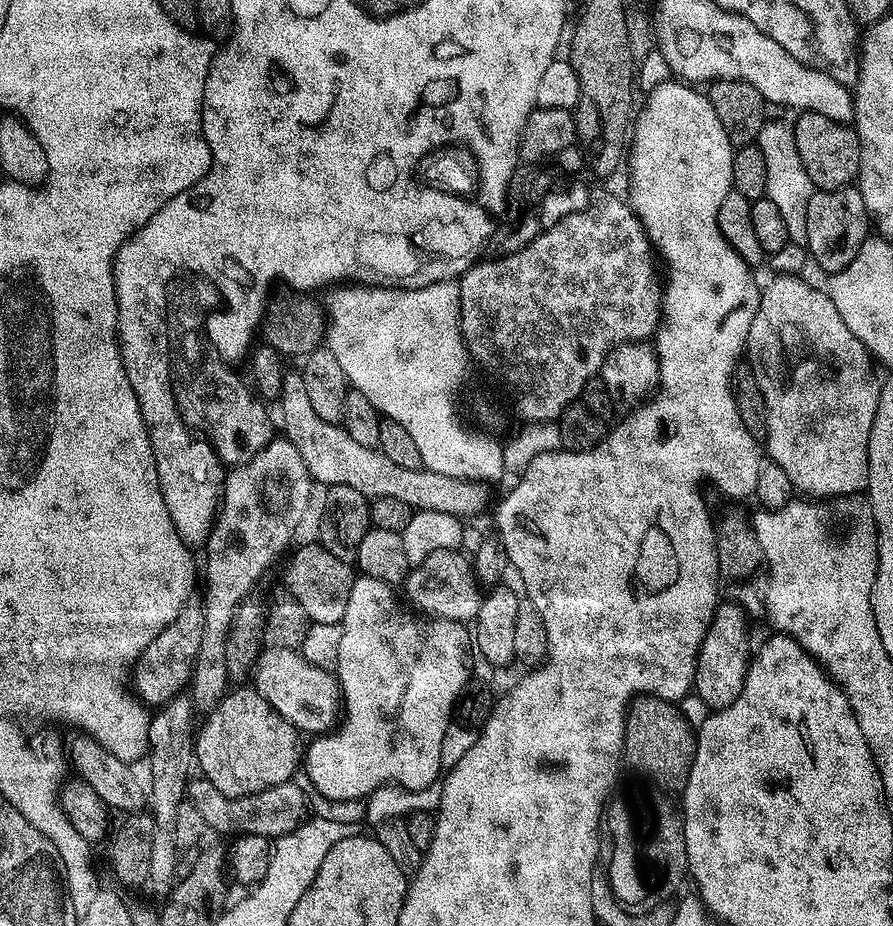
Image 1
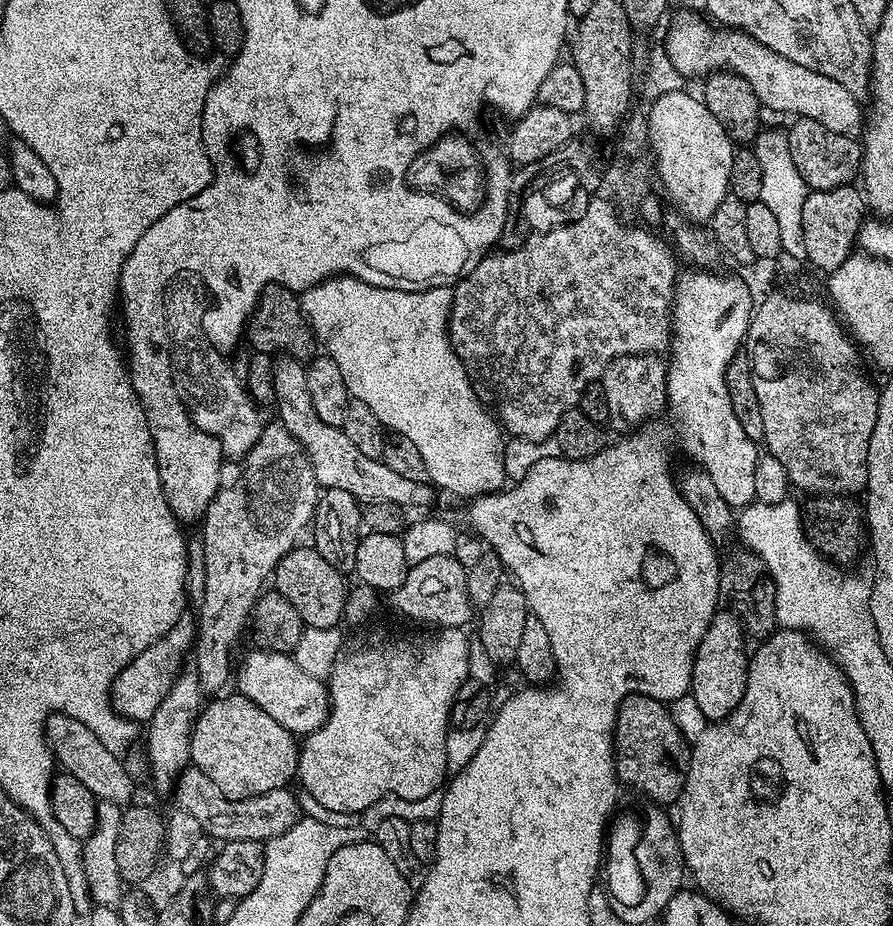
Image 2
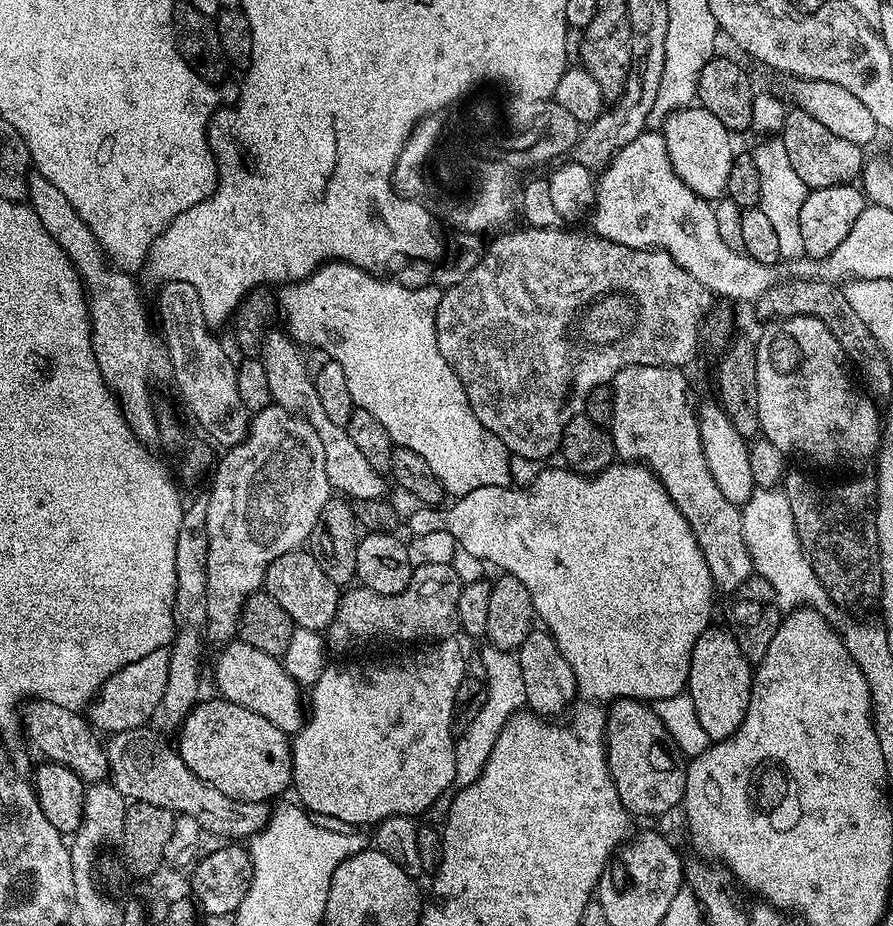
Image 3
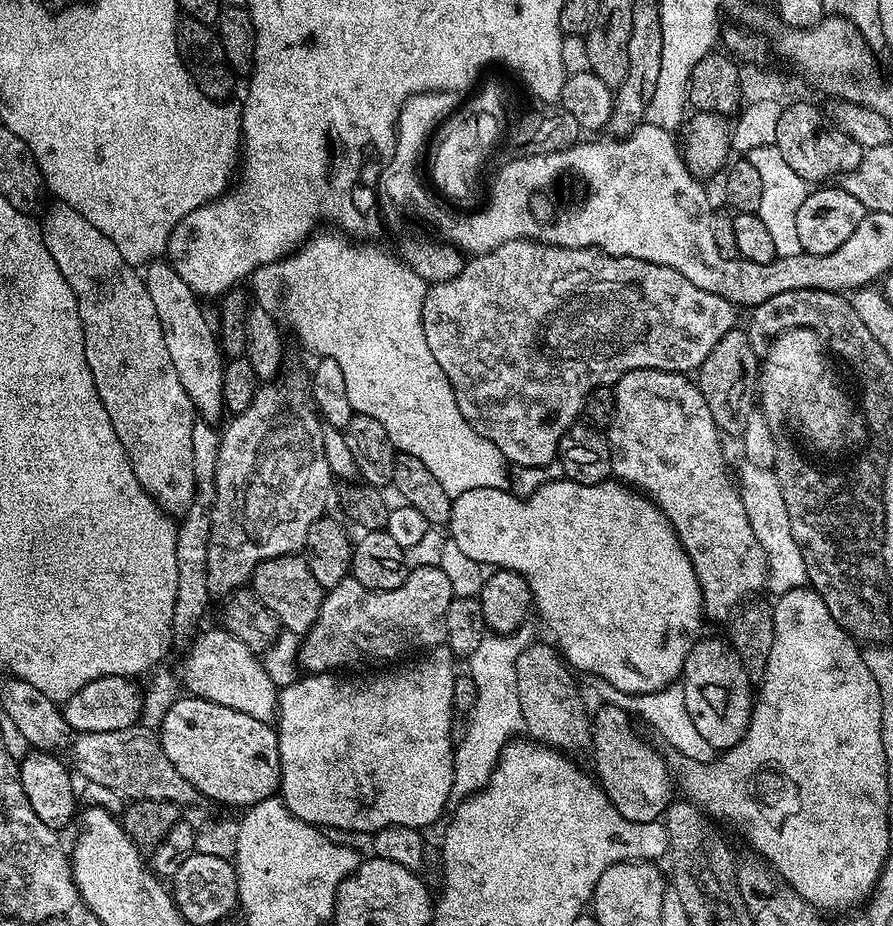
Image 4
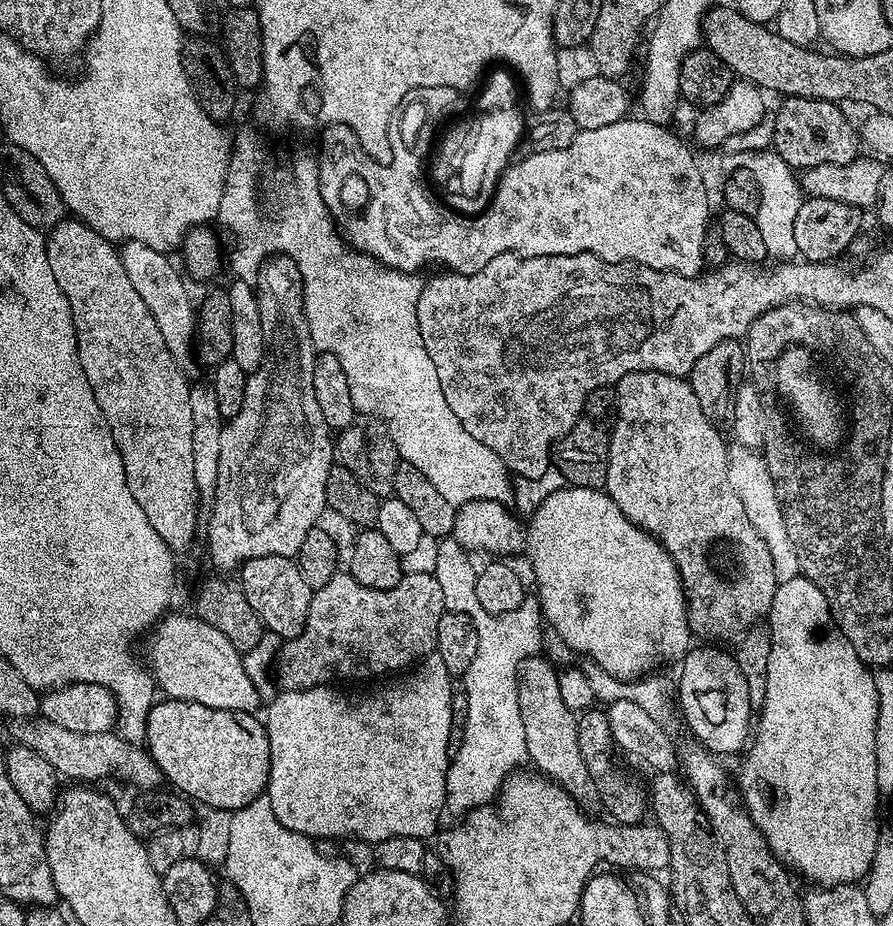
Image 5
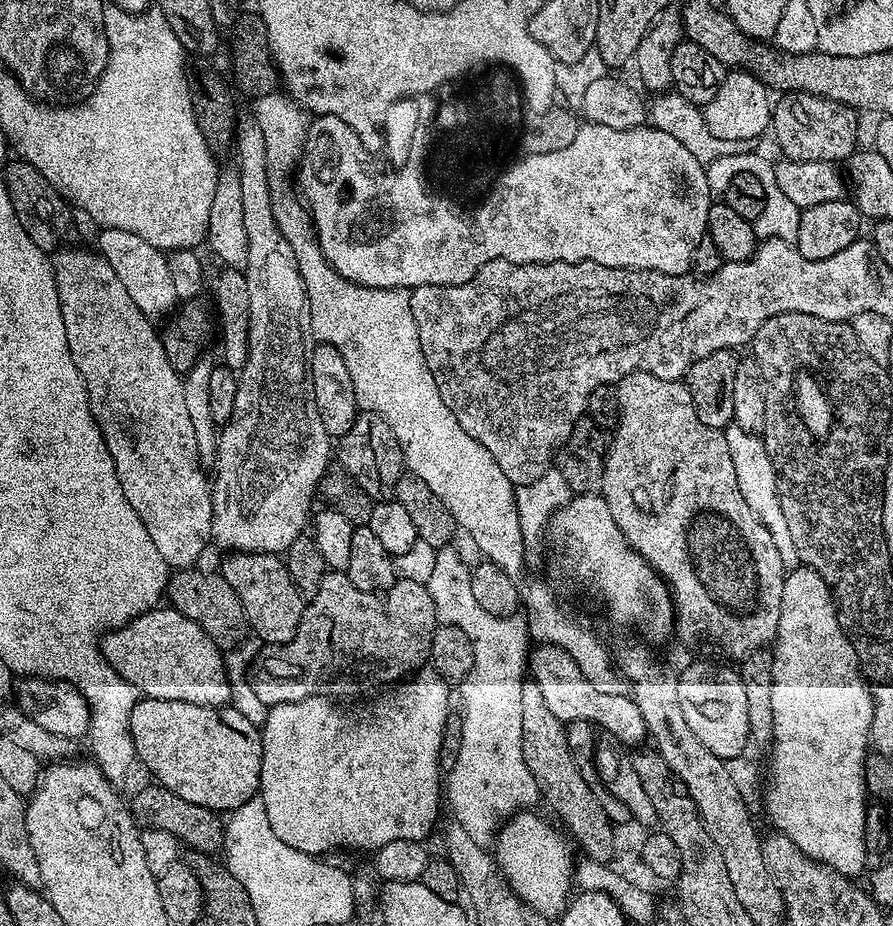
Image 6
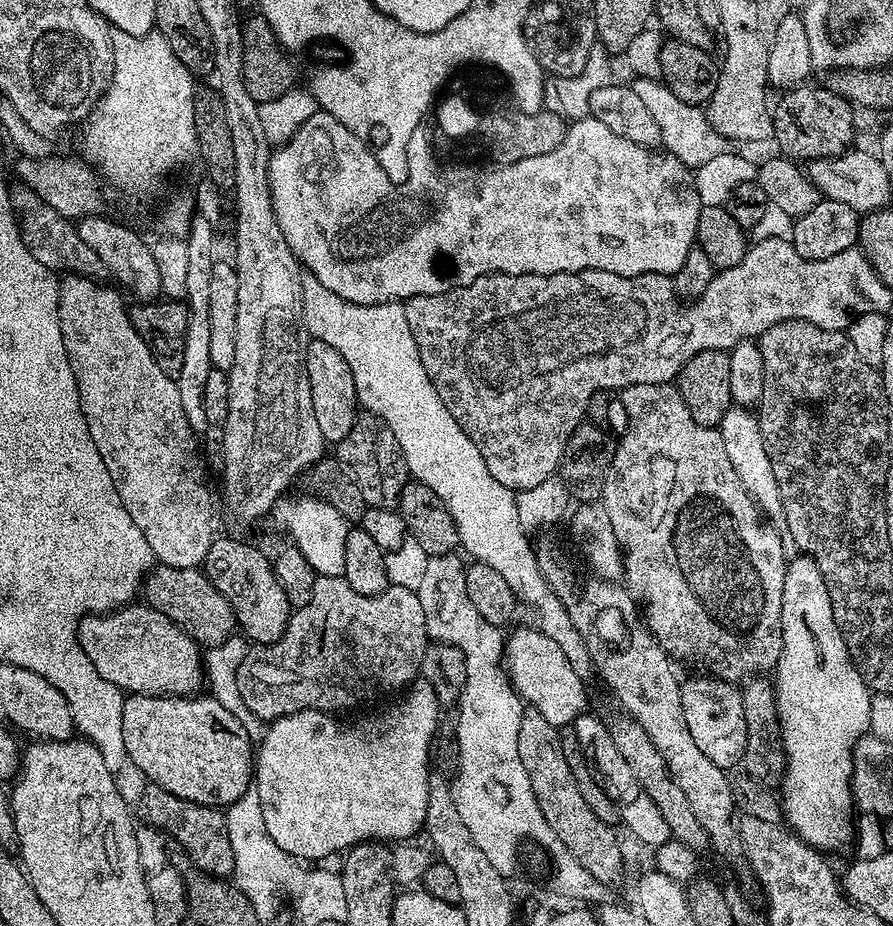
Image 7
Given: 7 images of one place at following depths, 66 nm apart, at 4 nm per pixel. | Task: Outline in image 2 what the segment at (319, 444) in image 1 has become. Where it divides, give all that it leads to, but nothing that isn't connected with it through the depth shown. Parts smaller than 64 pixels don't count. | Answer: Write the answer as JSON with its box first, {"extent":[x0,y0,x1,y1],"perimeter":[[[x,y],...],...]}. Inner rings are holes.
{"extent":[272,358,429,506],"perimeter":[[[280,358],[272,369],[274,374],[274,394],[279,423],[303,446],[304,453],[310,458],[312,469],[316,475],[317,485],[321,489],[337,488],[346,490],[346,494],[354,494],[361,505],[370,502],[394,502],[401,506],[408,504],[424,504],[428,500],[429,485],[423,480],[402,478],[395,470],[390,470],[383,460],[371,460],[357,450],[346,438],[343,428],[326,426],[318,413],[314,411],[314,402],[310,402],[310,386],[306,386],[306,368],[295,358]]]}

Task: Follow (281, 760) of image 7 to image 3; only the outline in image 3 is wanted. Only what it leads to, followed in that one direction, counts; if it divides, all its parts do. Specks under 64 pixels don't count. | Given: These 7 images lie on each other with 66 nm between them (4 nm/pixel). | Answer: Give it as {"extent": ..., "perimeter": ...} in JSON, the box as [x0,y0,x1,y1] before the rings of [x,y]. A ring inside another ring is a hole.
{"extent":[290,638,458,826],"perimeter":[[[444,638],[439,642],[432,642],[429,648],[424,648],[421,652],[412,652],[409,656],[396,656],[393,660],[384,660],[381,664],[332,664],[329,663],[321,672],[316,684],[311,685],[310,692],[312,692],[312,708],[307,709],[306,719],[303,728],[291,737],[290,743],[292,745],[292,782],[294,785],[294,792],[297,792],[299,803],[303,805],[309,813],[315,814],[317,817],[328,817],[330,819],[342,819],[346,823],[353,826],[364,826],[360,824],[369,824],[375,826],[381,820],[390,818],[391,816],[411,816],[413,818],[419,817],[419,812],[424,812],[448,787],[453,787],[456,784],[456,767],[454,766],[454,758],[456,757],[456,745],[454,743],[454,729],[452,726],[452,711],[454,710],[454,694],[456,693],[456,685],[458,683],[458,675],[456,676],[456,644],[455,639]]]}

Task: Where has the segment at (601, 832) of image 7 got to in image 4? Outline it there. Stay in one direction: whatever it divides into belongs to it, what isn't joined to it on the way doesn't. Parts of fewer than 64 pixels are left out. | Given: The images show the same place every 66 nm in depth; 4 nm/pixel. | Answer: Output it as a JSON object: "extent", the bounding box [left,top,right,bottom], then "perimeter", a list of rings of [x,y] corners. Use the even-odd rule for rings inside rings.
{"extent":[518,643,590,754],"perimeter":[[[551,643],[527,644],[518,654],[518,698],[524,719],[523,731],[537,744],[557,749],[565,754],[576,754],[590,740],[590,712],[580,701],[577,677],[567,660]]]}

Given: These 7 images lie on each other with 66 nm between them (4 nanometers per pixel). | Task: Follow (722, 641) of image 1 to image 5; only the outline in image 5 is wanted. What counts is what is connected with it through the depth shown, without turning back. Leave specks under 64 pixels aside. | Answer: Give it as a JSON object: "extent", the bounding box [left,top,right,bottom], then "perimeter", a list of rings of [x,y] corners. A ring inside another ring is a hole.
{"extent":[678,646,754,753],"perimeter":[[[720,646],[696,647],[689,647],[682,661],[684,669],[678,675],[678,695],[680,694],[680,708],[684,711],[684,720],[688,723],[689,730],[701,740],[697,741],[708,752],[739,753],[749,743],[750,729],[754,724],[754,706],[750,702],[750,690],[746,690],[746,678],[742,678],[742,670],[738,670],[738,662],[731,651],[723,652],[720,649],[723,647]]]}

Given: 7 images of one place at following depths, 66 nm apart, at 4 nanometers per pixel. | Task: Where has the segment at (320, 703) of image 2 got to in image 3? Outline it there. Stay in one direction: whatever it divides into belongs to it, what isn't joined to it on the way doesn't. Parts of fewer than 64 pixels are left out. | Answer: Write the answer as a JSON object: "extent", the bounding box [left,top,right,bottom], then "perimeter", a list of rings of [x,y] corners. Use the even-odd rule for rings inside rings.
{"extent":[216,642,306,734],"perimeter":[[[229,642],[217,652],[220,653],[216,656],[216,688],[223,699],[262,714],[262,718],[274,722],[283,732],[295,734],[303,728],[306,708],[300,705],[301,685],[277,657],[243,642]]]}

